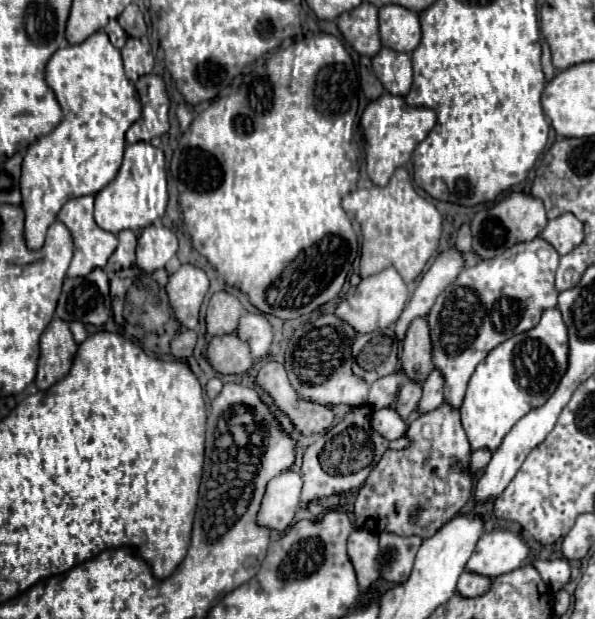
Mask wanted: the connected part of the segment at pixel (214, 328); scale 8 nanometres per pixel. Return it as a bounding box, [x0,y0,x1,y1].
[205,291,243,335]

